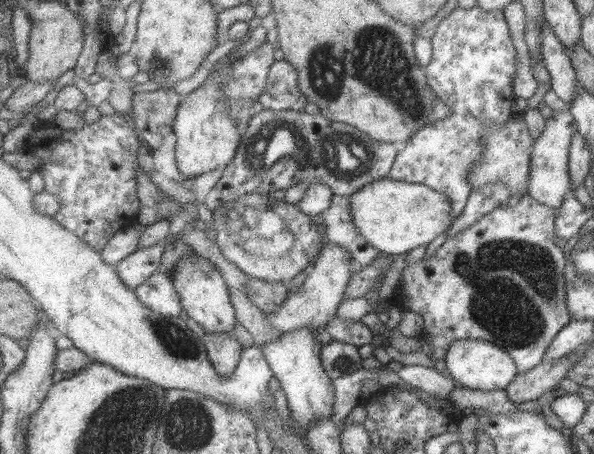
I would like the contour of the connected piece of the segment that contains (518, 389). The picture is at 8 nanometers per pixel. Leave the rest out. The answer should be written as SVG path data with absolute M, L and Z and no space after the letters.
M563 357L541 362L527 370L527 373L518 373L504 390L509 400L516 404L537 400L546 391L557 391L559 383L568 377L567 373L575 363L574 360Z

